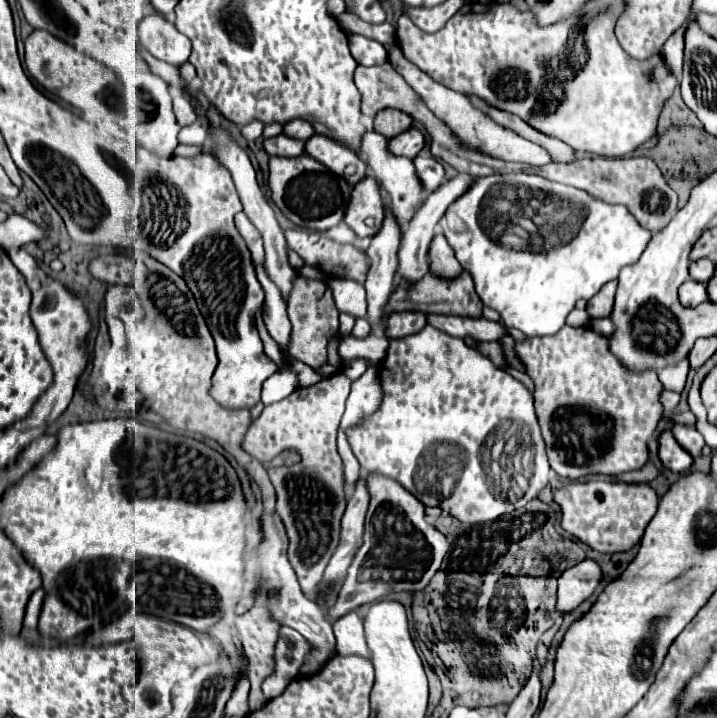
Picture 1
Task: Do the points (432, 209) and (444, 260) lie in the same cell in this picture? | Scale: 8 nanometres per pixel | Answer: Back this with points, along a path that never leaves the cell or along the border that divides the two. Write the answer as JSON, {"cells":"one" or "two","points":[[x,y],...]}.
{"cells":"two","points":[[429,272],[429,259],[427,254],[429,251],[430,243],[432,242],[434,235],[438,231]]}

